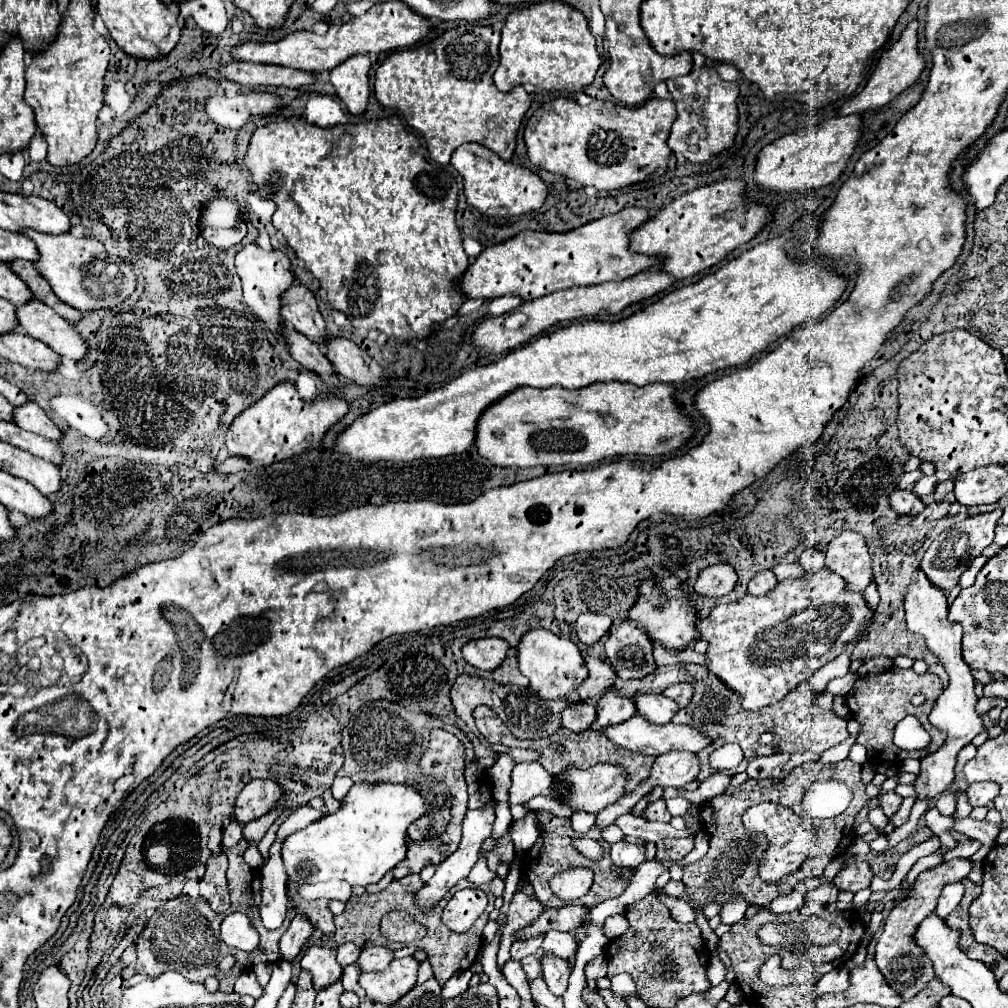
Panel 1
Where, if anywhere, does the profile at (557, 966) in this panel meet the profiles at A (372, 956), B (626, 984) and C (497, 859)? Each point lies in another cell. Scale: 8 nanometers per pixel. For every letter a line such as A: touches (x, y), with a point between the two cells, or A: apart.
A: apart
B: apart
C: apart

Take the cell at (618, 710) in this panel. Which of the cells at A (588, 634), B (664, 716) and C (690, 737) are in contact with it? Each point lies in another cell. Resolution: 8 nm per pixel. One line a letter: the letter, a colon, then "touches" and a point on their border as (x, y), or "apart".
A: apart
B: touches (635, 705)
C: touches (617, 723)

